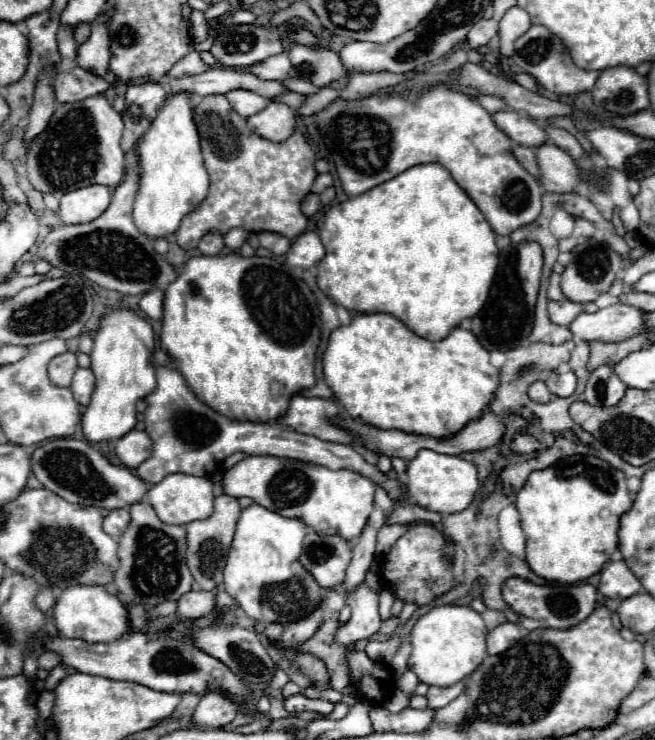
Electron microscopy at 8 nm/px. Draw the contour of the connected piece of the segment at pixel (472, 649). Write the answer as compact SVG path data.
M434 606L412 628L412 654L408 668L428 686L450 686L470 676L486 658L486 624L470 606Z

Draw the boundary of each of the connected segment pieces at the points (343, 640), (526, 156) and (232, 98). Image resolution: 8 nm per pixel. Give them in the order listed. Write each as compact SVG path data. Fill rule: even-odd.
M362 584L346 598L346 604L350 606L351 617L335 634L338 644L350 646L380 630L382 618L378 614L378 592L372 592L366 584Z
M514 146L512 154L534 178L538 178L538 168L534 164L534 148L530 148L530 146Z
M238 90L238 92L228 92L226 94L230 106L234 112L238 112L242 118L252 116L254 112L260 112L270 100L266 100L264 96L258 96L254 92L246 92L246 90Z

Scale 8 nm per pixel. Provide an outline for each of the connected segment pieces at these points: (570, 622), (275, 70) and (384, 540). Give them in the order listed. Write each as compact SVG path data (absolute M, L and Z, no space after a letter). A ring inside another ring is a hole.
M510 578L502 586L502 596L508 606L518 614L520 624L526 630L536 628L556 628L566 630L584 622L596 608L596 588L590 584L554 584L554 586L536 586L520 578Z
M286 52L270 56L250 66L250 72L254 72L256 76L262 76L262 80L284 80L290 76L290 70L292 70L292 62Z
M382 526L378 532L378 542L376 542L376 556L384 556L390 546L402 536L402 532L406 532L406 526Z

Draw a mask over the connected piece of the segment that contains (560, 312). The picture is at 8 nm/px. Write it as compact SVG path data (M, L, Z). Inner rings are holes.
M550 300L548 302L548 316L558 326L568 326L580 312L582 312L582 306L570 300L560 300L560 302Z

